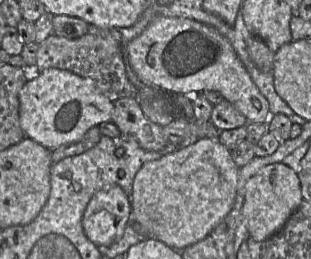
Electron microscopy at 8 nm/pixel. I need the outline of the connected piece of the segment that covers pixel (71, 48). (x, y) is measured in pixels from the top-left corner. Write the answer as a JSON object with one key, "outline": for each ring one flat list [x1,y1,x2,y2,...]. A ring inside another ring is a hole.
{"outline":[[92,25,85,35,77,39,52,34,39,44,36,66,40,73,47,68,58,68,90,79,112,102,126,97,136,98,138,90,127,77,121,52,121,39,122,35,118,28,103,29]]}

